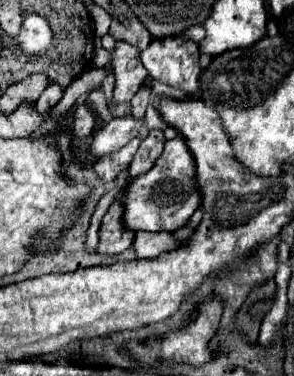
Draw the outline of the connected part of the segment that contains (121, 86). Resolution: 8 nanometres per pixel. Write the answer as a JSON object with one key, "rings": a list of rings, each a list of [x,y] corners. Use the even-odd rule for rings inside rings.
{"rings":[[[116,40],[116,46],[110,52],[95,52],[94,64],[103,67],[106,64],[112,66],[116,76],[114,86],[114,102],[130,102],[132,96],[138,92],[142,82],[146,80],[146,68],[142,66],[138,58],[138,50],[130,46],[124,40]]]}

